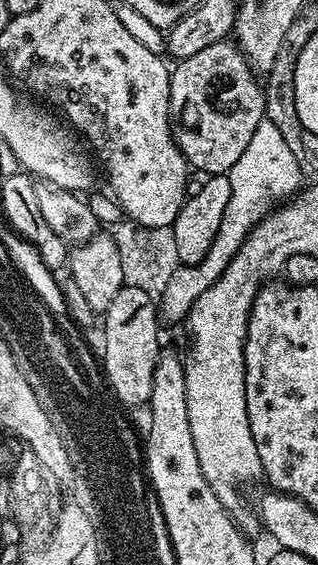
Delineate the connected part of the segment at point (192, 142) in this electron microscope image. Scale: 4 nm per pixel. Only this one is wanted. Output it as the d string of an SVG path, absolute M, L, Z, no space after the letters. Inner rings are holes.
M227 40L211 44L209 48L203 48L201 52L196 52L196 56L188 56L181 59L171 69L170 72L170 130L174 134L174 143L180 148L180 152L185 156L187 163L191 167L194 166L198 170L203 170L203 175L224 174L229 175L231 168L236 164L236 160L240 160L240 156L244 156L244 148L248 148L248 140L252 140L252 132L256 132L256 124L260 124L264 120L266 112L266 95L263 87L256 79L255 71L251 70L250 65L246 63L246 57L238 49L233 41Z

